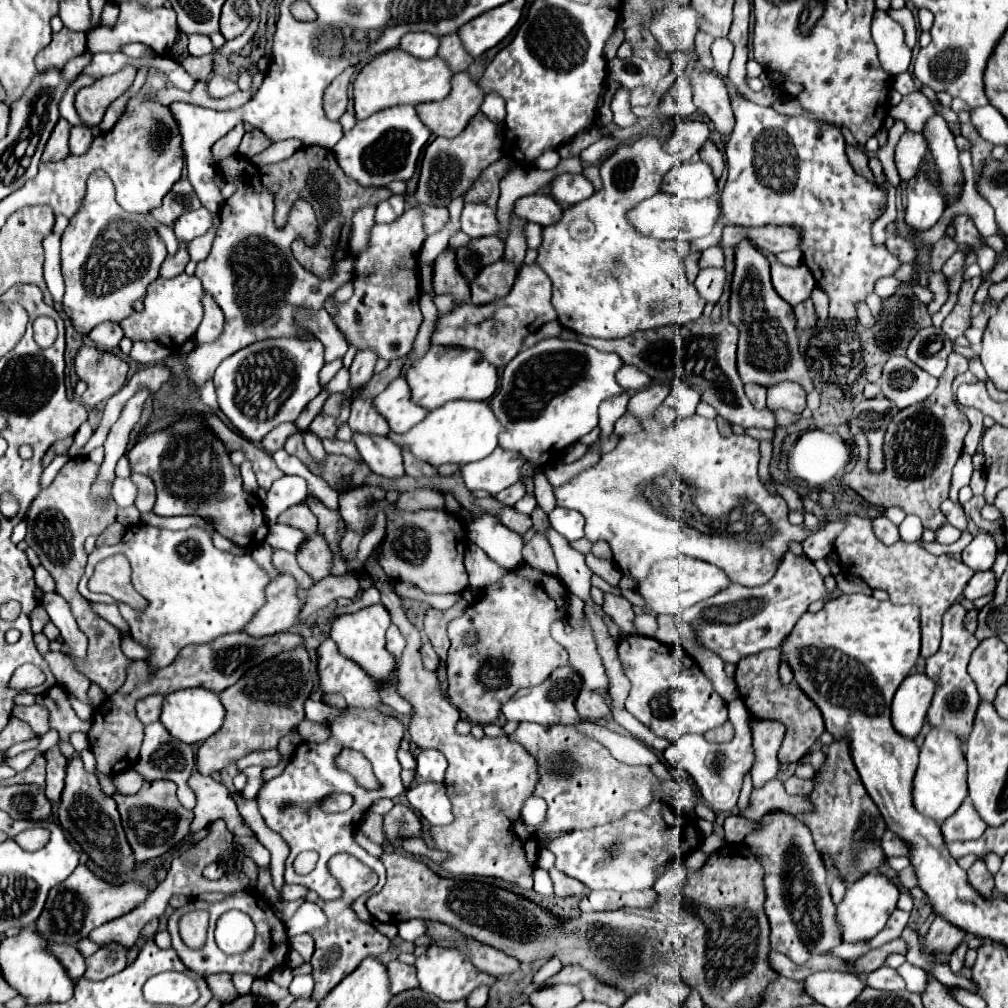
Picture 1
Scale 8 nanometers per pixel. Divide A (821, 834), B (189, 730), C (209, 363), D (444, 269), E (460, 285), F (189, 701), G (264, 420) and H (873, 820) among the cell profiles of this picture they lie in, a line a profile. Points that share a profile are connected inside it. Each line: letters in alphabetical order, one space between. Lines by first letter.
A H
B F
C
D E
G

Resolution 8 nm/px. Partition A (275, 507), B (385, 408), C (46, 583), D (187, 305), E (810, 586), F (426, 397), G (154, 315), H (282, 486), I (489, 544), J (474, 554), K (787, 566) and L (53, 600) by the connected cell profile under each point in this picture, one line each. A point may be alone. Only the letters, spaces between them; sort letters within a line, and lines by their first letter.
A H
B
C
D G
E K
F
I
J
L

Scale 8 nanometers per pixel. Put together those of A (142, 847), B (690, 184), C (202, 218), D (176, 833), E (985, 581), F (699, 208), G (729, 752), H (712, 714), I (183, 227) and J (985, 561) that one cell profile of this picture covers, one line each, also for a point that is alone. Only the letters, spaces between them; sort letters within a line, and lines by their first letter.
A D
B
C I
E
F
G
H
J

